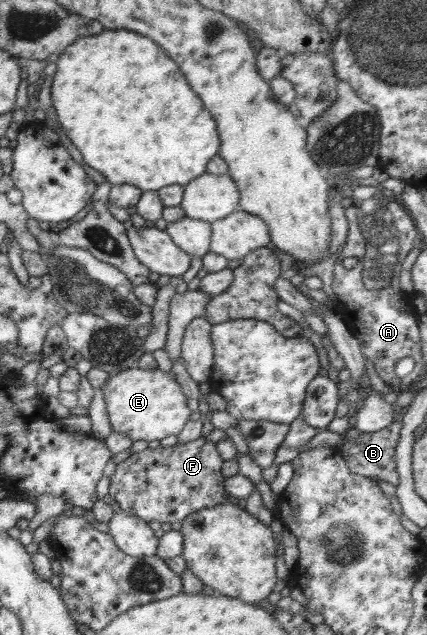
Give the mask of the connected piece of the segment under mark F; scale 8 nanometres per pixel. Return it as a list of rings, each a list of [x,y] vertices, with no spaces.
[[[206,437],[186,443],[176,443],[174,446],[146,448],[142,452],[131,453],[124,461],[116,465],[116,470],[109,477],[109,495],[118,502],[121,511],[132,513],[146,521],[178,522],[184,520],[189,514],[205,508],[212,508],[224,500],[225,482],[220,471],[225,460],[220,457],[216,443],[210,442]]]

